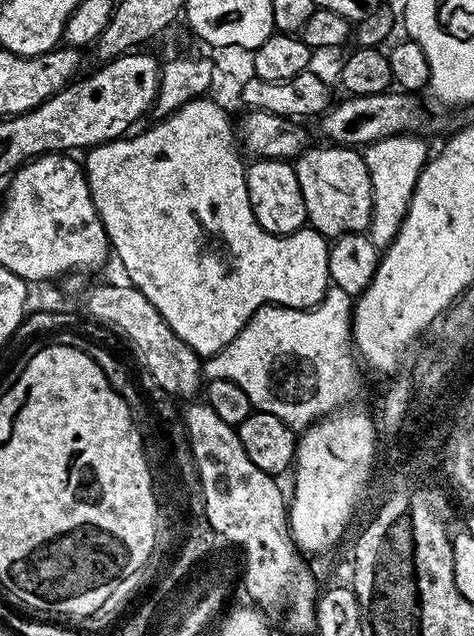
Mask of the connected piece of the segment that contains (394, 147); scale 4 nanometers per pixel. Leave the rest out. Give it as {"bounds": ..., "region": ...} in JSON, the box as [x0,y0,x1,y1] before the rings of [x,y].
{"bounds":[362,134,430,250],"region":[[[416,134],[391,136],[385,140],[367,145],[362,155],[370,170],[370,186],[372,187],[372,217],[366,235],[374,242],[377,250],[388,248],[392,239],[404,221],[406,210],[410,206],[410,198],[414,194],[414,186],[418,182],[420,172],[430,159],[430,151]]]}

